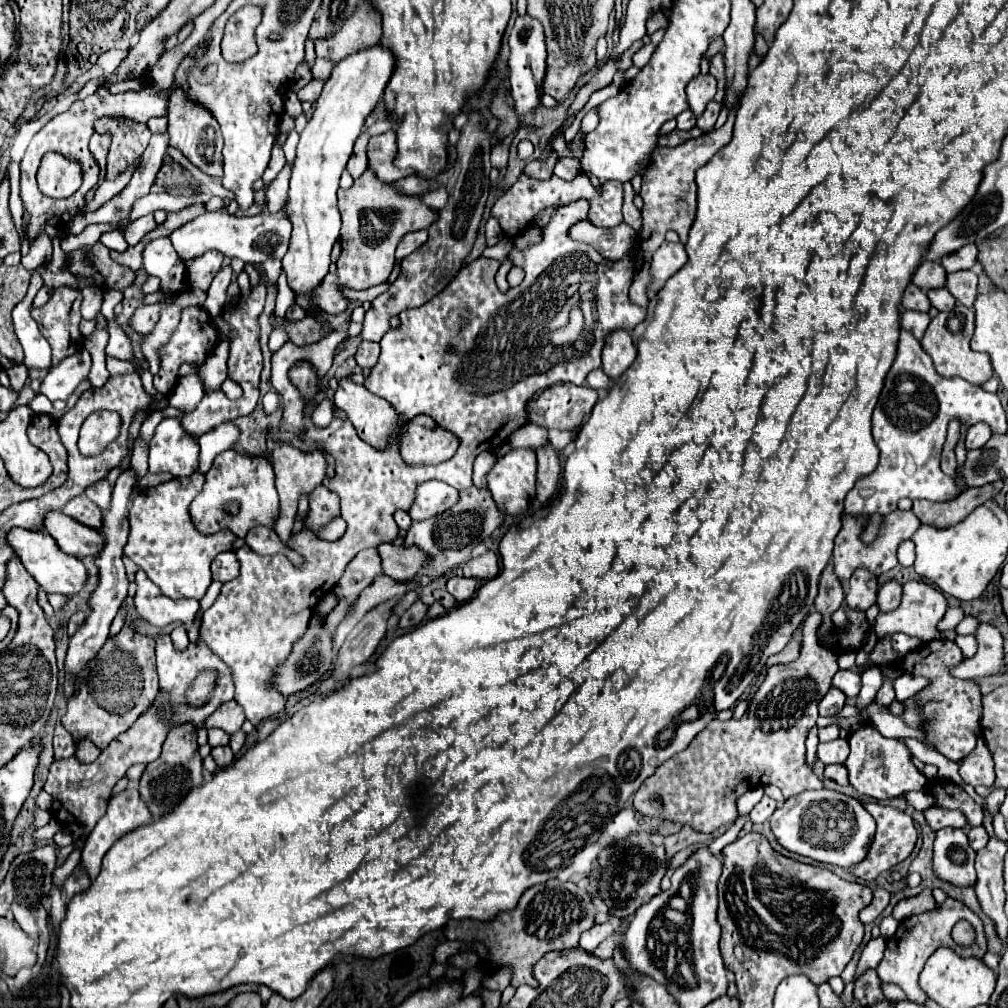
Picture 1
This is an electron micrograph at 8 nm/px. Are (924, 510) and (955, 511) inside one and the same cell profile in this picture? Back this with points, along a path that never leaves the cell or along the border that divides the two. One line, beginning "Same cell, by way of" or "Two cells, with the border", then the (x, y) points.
Same cell, by way of (939, 512)

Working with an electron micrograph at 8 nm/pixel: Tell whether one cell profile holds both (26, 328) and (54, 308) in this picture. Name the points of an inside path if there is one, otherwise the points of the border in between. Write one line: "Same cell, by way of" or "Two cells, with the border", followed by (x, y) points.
Two cells, with the border (32, 308), (32, 310), (30, 310), (31, 317), (35, 319), (40, 329)

